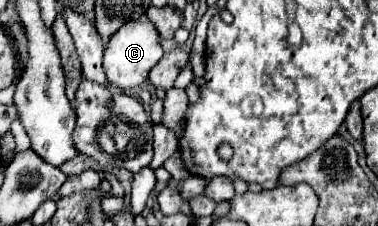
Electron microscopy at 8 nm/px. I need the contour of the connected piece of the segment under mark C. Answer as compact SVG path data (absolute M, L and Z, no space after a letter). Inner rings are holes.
M136 19L122 25L112 37L104 51L104 73L110 85L120 89L132 89L142 85L148 79L148 71L156 65L156 61L164 55L160 45L160 33L152 25L150 19Z

